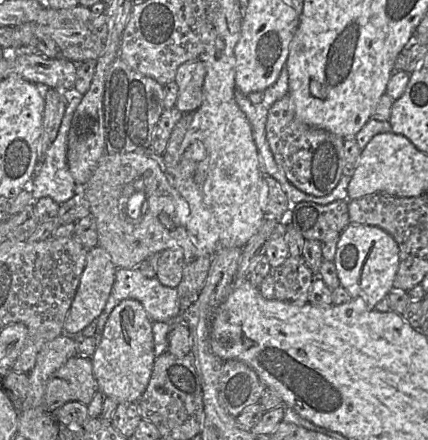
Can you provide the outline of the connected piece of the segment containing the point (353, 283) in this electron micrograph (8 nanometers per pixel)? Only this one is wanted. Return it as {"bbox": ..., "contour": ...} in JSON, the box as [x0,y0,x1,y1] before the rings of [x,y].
{"bbox":[333,223,399,310],"contour":[[[350,223],[340,235],[333,261],[340,285],[352,298],[362,298],[372,310],[393,289],[399,268],[399,247],[389,233],[377,226]]]}

